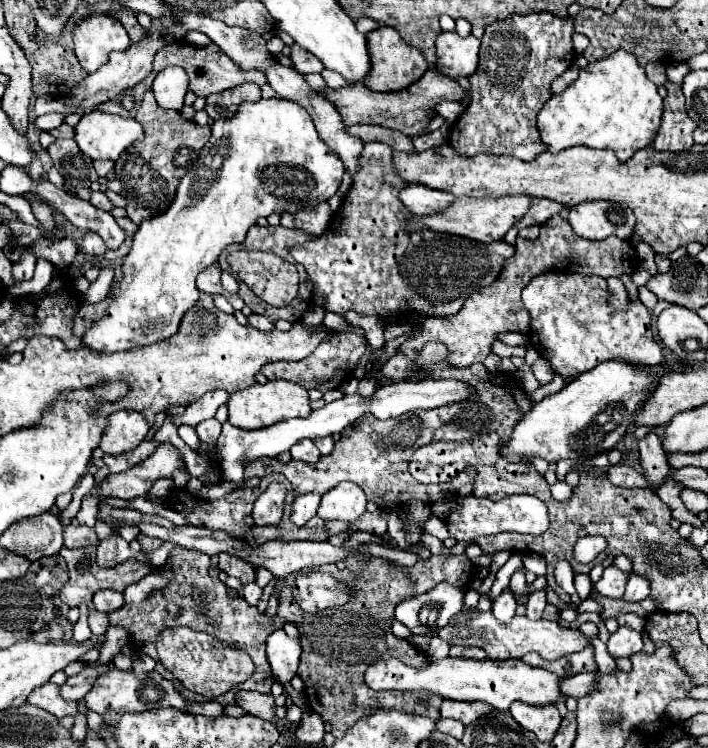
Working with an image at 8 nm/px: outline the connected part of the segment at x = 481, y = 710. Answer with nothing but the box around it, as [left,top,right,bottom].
[442,700,494,724]

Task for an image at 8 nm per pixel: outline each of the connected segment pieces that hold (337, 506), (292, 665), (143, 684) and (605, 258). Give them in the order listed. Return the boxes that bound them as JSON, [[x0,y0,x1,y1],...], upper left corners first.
[[318,482,366,522],[266,630,300,684],[84,668,192,726],[400,216,638,368]]

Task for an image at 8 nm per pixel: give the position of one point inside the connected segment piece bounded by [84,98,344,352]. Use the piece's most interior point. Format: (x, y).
(268, 157)

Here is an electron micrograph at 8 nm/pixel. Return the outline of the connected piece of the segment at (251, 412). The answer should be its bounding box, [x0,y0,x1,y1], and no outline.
[226,380,312,430]

